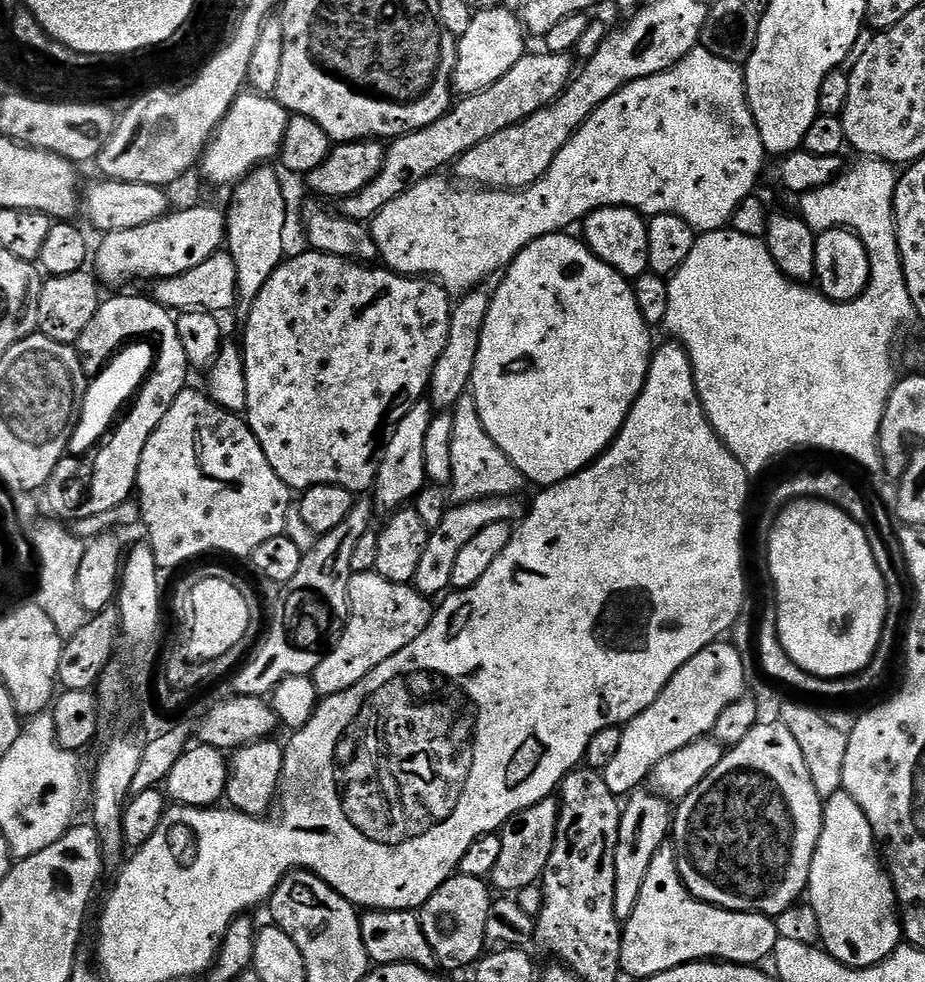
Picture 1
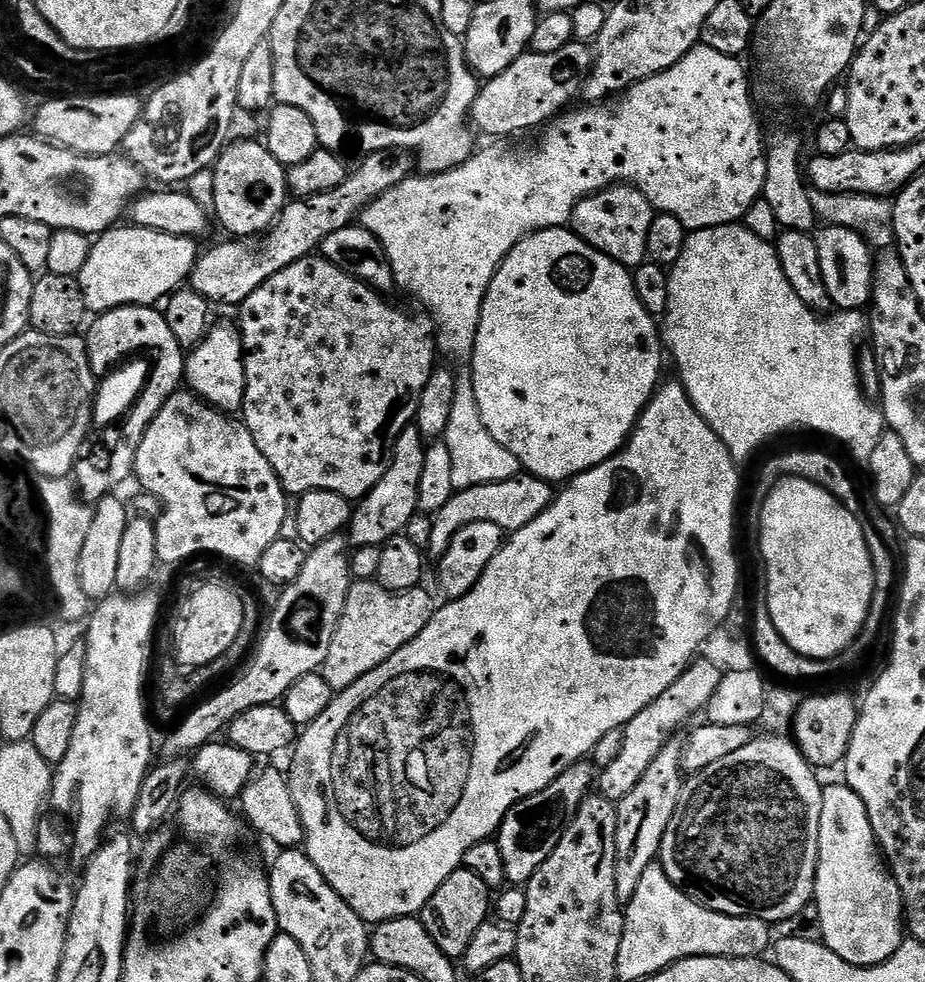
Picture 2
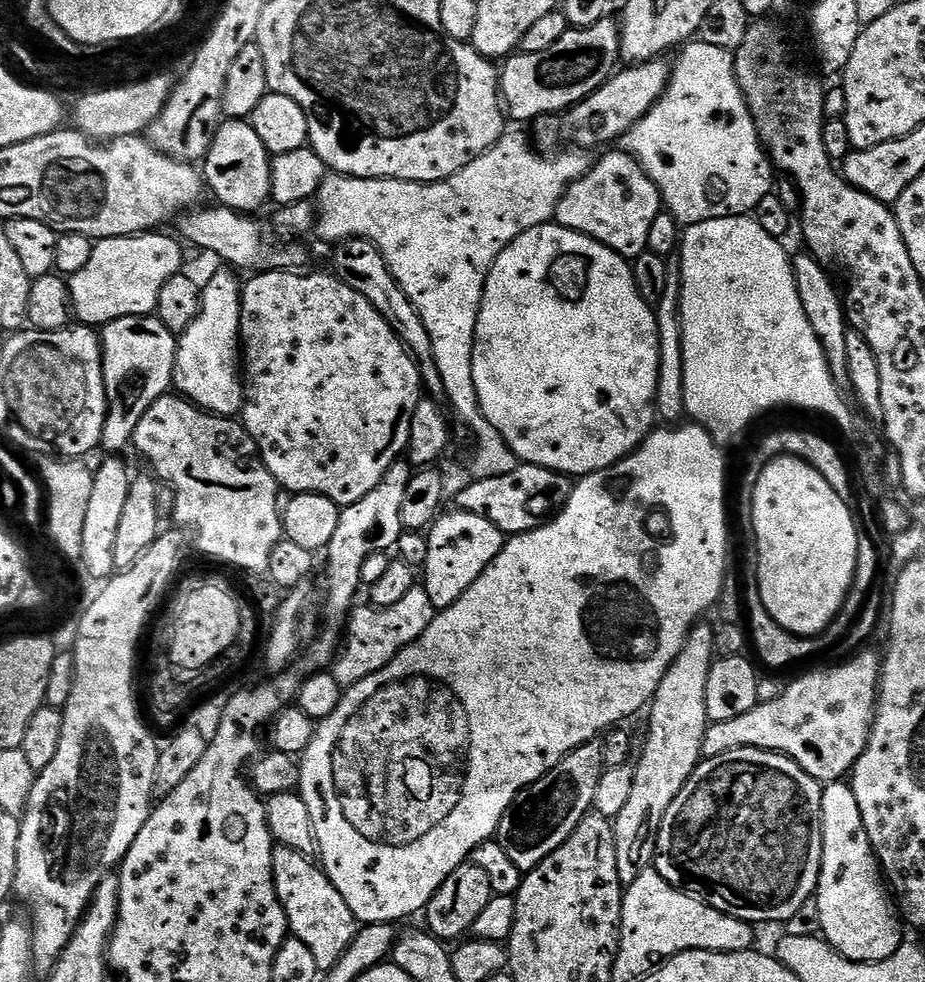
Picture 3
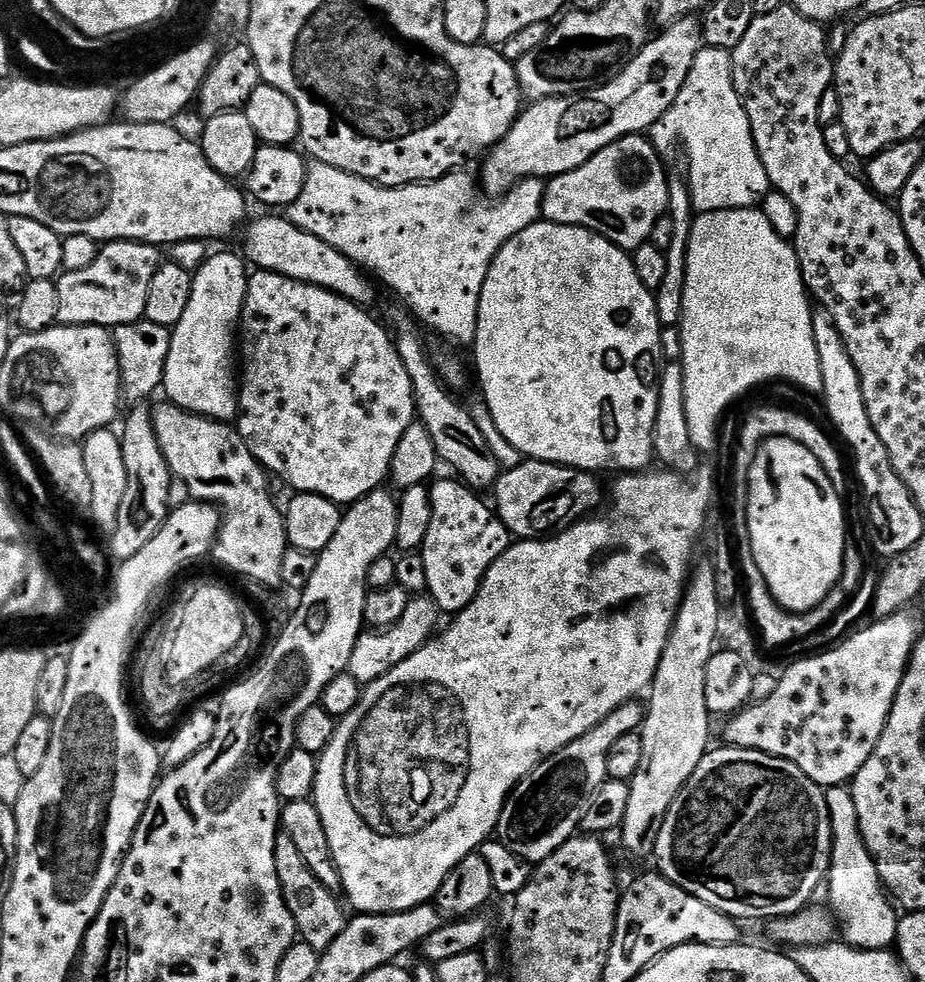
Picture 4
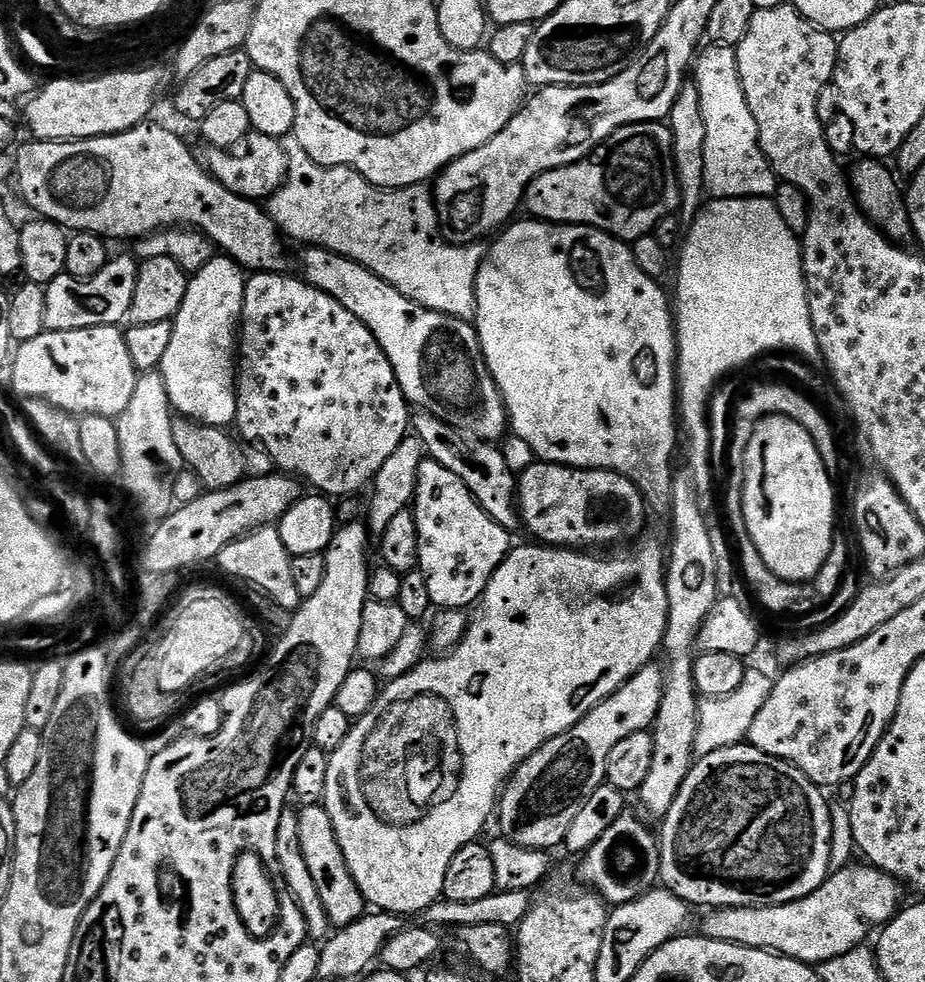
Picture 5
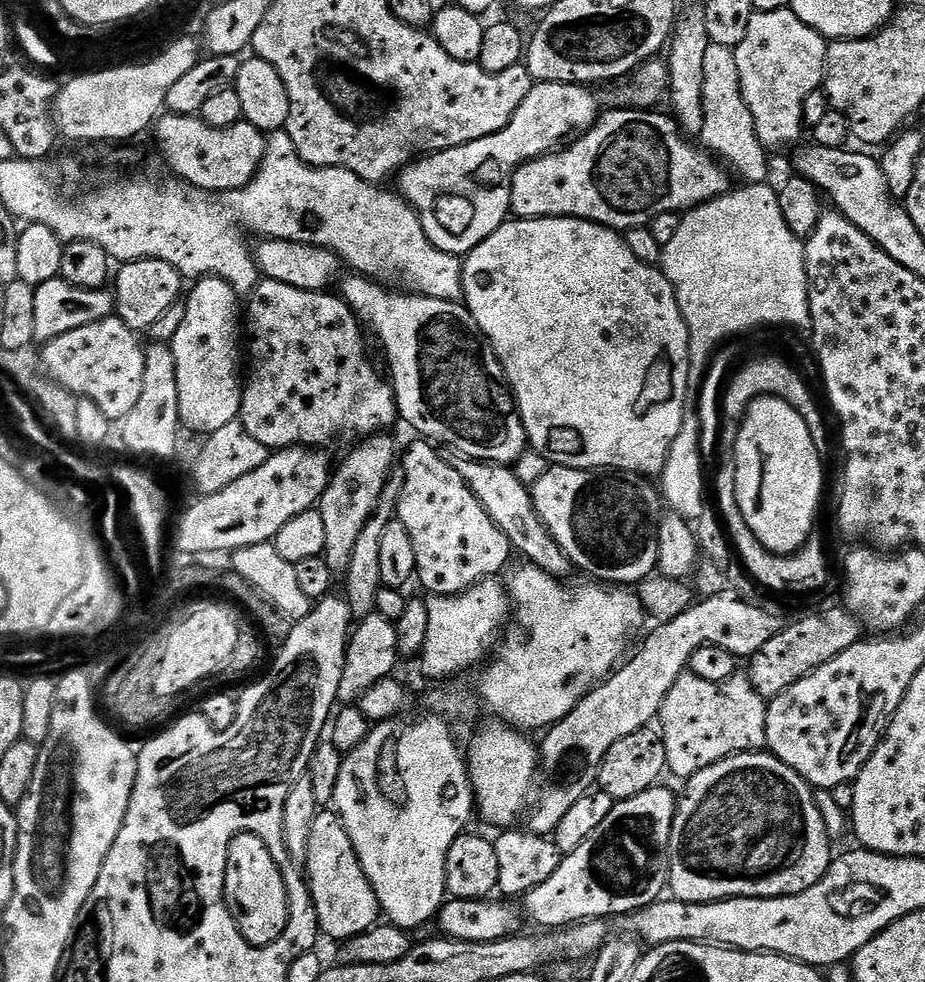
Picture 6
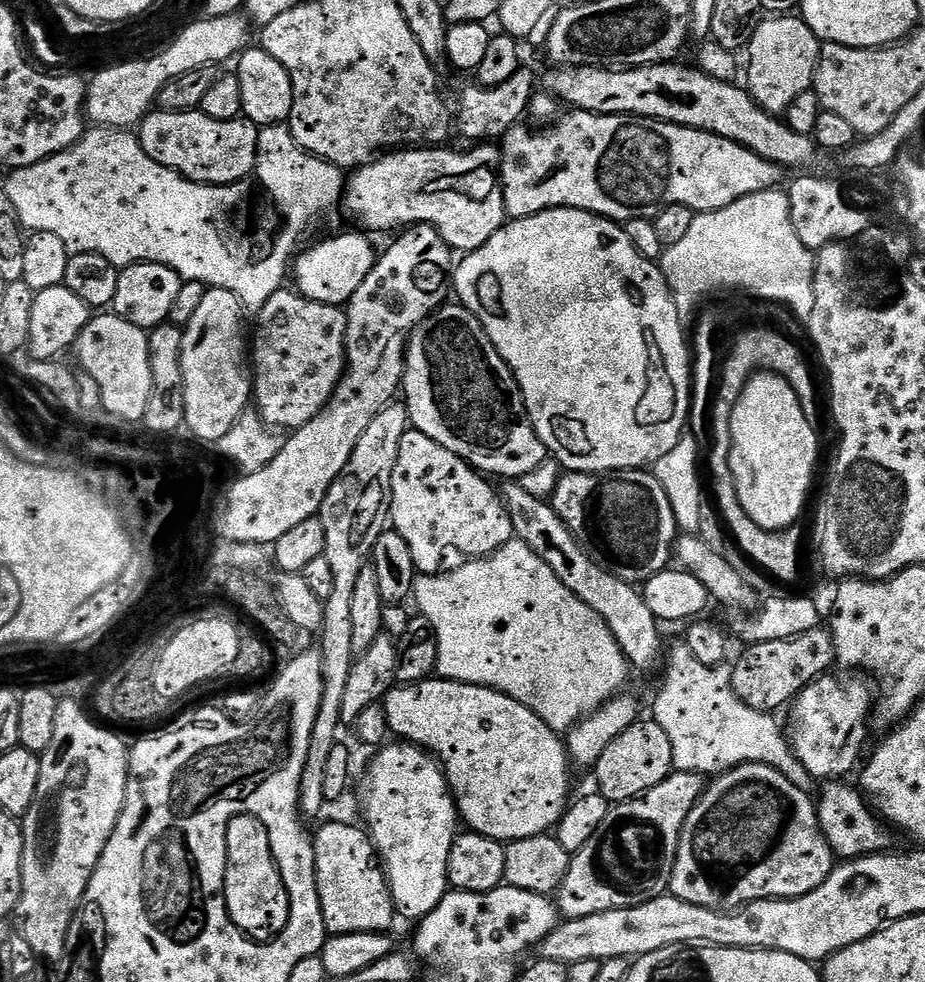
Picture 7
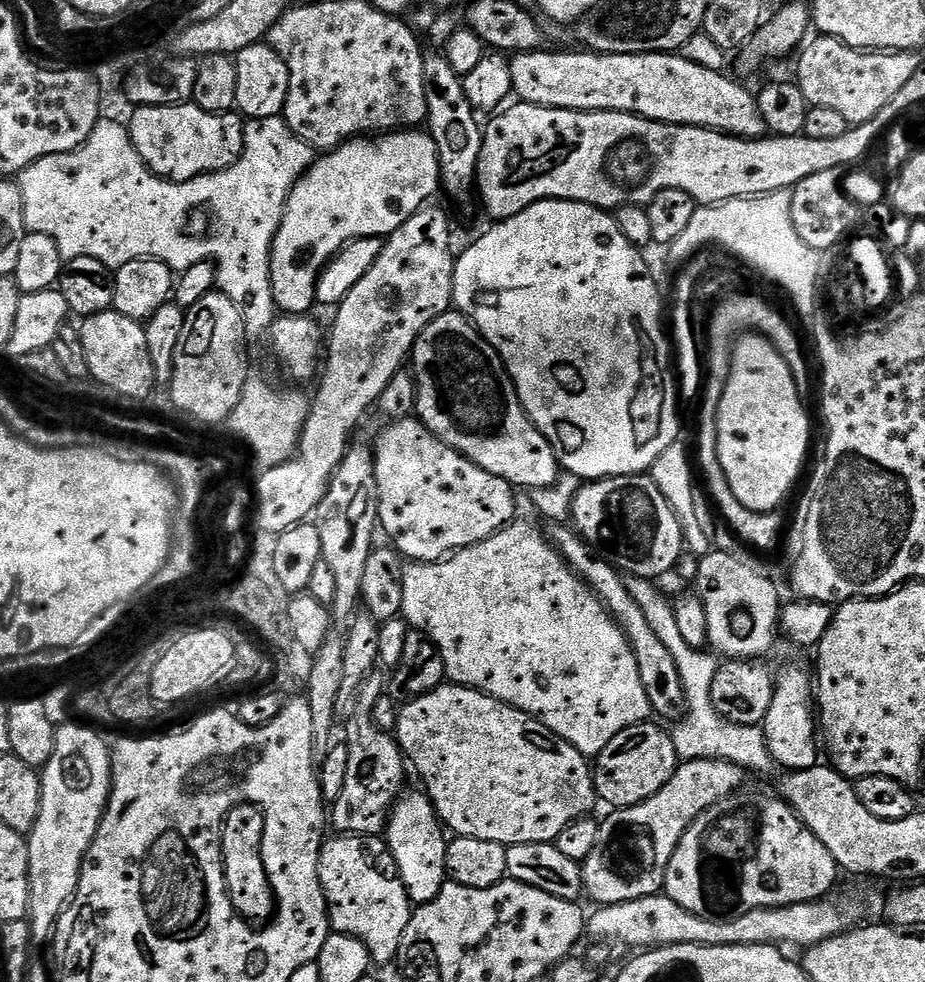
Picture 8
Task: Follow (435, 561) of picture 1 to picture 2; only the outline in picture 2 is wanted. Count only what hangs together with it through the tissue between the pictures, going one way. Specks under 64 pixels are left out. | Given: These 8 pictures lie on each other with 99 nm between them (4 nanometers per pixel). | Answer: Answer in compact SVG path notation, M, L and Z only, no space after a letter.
M527 474L506 478L506 482L486 482L482 486L459 489L452 493L450 502L446 502L446 506L432 516L434 531L430 533L427 555L439 558L450 546L454 534L474 522L494 522L494 526L501 528L505 534L517 532L522 526L534 522L538 514L552 505L553 499L554 488L549 481Z

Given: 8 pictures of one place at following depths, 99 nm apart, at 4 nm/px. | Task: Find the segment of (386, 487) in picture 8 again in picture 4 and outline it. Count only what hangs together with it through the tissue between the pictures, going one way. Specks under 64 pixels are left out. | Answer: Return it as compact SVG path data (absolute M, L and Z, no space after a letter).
M437 479L431 485L432 513L430 514L430 531L426 534L426 542L422 555L426 562L426 582L428 583L427 595L437 605L441 613L455 614L468 608L470 602L478 594L490 566L498 562L498 558L510 546L510 533L508 527L500 521L491 507L488 508L479 500L477 493L459 479Z

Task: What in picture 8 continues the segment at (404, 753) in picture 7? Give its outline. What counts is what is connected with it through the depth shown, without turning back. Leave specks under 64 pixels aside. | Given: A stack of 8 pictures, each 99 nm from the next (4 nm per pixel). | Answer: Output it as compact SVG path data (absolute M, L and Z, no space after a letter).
M409 791L396 801L389 817L386 829L388 849L400 871L400 880L406 886L408 898L413 905L430 902L442 890L446 883L446 850L449 837L436 814L436 807L423 791Z

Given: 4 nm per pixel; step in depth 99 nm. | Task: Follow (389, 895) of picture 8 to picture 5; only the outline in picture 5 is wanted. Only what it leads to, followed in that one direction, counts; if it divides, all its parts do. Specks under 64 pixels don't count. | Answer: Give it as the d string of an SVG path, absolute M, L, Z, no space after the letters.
M319 804L301 807L299 813L298 842L302 842L302 858L306 858L306 867L318 885L322 906L326 906L333 929L345 928L359 916L365 915L364 895L362 890L358 890L358 882L354 882L346 866L346 858L342 854L342 846L338 846L338 834L334 834L334 822L330 822L330 814Z

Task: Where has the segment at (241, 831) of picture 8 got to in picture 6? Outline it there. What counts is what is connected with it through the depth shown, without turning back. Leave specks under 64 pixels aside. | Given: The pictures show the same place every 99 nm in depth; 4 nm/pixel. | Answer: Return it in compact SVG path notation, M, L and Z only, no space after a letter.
M243 832L230 842L226 854L224 900L246 942L264 948L270 942L282 938L290 918L286 882L278 862L274 862L274 854L270 854L266 842L262 842L258 834Z

